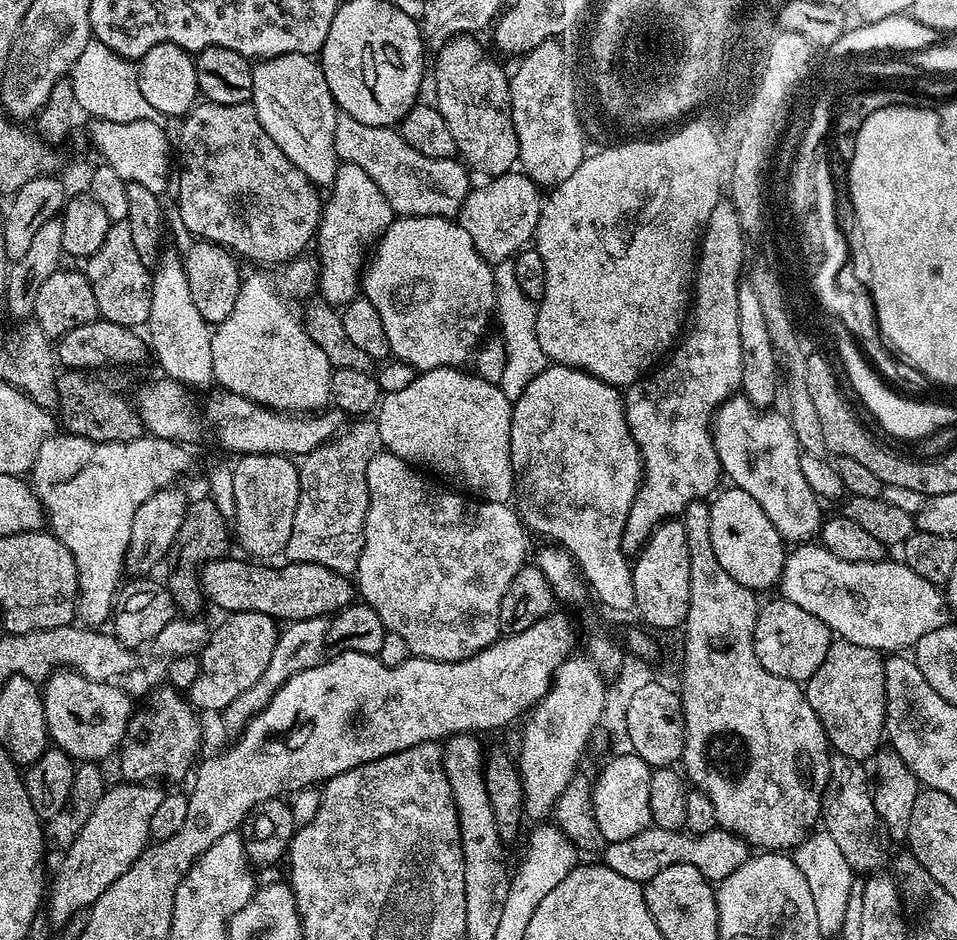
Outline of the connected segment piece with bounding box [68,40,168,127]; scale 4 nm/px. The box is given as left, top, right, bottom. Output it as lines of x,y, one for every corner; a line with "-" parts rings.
91,40
86,44
68,79
74,86
77,107
83,113
88,112
89,117
112,122
146,120
160,127
167,125
168,118
150,105
150,102
143,97
142,90
139,90
135,65
100,41

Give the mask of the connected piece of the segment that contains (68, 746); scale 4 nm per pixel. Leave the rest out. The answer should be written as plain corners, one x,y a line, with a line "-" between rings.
57,670
43,681
42,699
44,717
48,727
48,739
76,762
104,762
108,755
115,753
123,745
128,734
128,724
134,715
132,700
115,683
107,680
91,680
74,670

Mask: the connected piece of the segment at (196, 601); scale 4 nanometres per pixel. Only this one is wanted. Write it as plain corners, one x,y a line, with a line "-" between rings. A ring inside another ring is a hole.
209,498
203,500
193,499
188,506
188,512
182,518
182,526
176,535
176,544
180,548
180,561
172,572
172,577
166,580
168,593
177,609
185,617
192,618
203,608
206,608
204,589
200,586
200,569
212,560
222,560
229,555
228,536
230,540
230,524
222,516
220,510
-
184,544
184,545
182,545

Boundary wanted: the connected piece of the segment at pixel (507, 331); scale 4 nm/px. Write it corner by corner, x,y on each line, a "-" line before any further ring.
515,259
503,260
495,264
492,269
496,283
495,315
498,320
500,316
498,339
505,348
505,366
499,386
502,394
506,394
506,398
513,402
522,398
522,390
526,390
526,386
530,386
532,379
542,374
542,370
550,363
542,346
538,346
537,305
530,298
526,298
526,294
522,294
522,289
518,287
518,278
514,275
515,265

